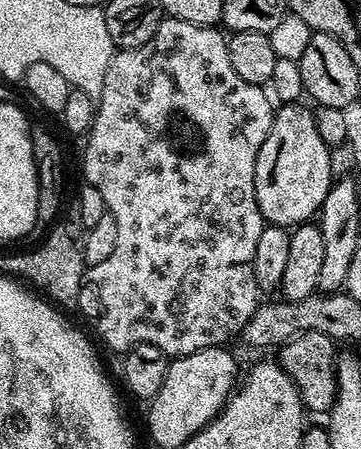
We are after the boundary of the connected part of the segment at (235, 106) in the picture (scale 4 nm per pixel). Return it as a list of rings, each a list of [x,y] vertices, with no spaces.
[[[165,18],[162,19],[159,30],[155,30],[155,34],[151,34],[151,38],[143,42],[143,46],[114,51],[107,66],[103,90],[95,104],[93,124],[83,140],[85,157],[81,160],[81,168],[85,171],[84,183],[99,190],[106,212],[111,214],[111,218],[115,218],[115,250],[111,250],[111,254],[104,262],[99,262],[99,266],[86,267],[81,276],[81,289],[75,304],[76,307],[81,307],[90,326],[101,335],[102,342],[107,347],[114,348],[118,354],[124,354],[140,344],[159,346],[159,350],[163,350],[170,358],[195,354],[195,350],[215,348],[229,342],[225,340],[232,336],[234,339],[257,309],[259,289],[253,269],[255,245],[259,242],[259,234],[263,234],[267,225],[255,198],[255,162],[259,158],[259,146],[263,146],[267,130],[271,130],[275,104],[264,87],[243,82],[243,78],[235,74],[231,58],[227,55],[228,45],[226,33],[220,27]]]

